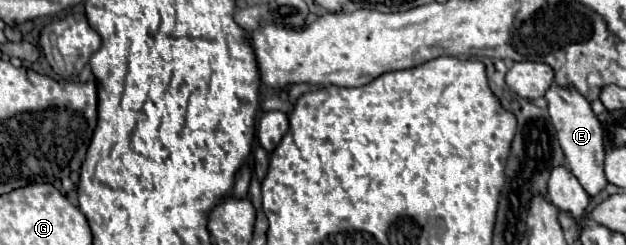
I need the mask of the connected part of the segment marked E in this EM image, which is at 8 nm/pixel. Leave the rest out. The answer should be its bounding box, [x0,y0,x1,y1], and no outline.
[545,85,605,195]

